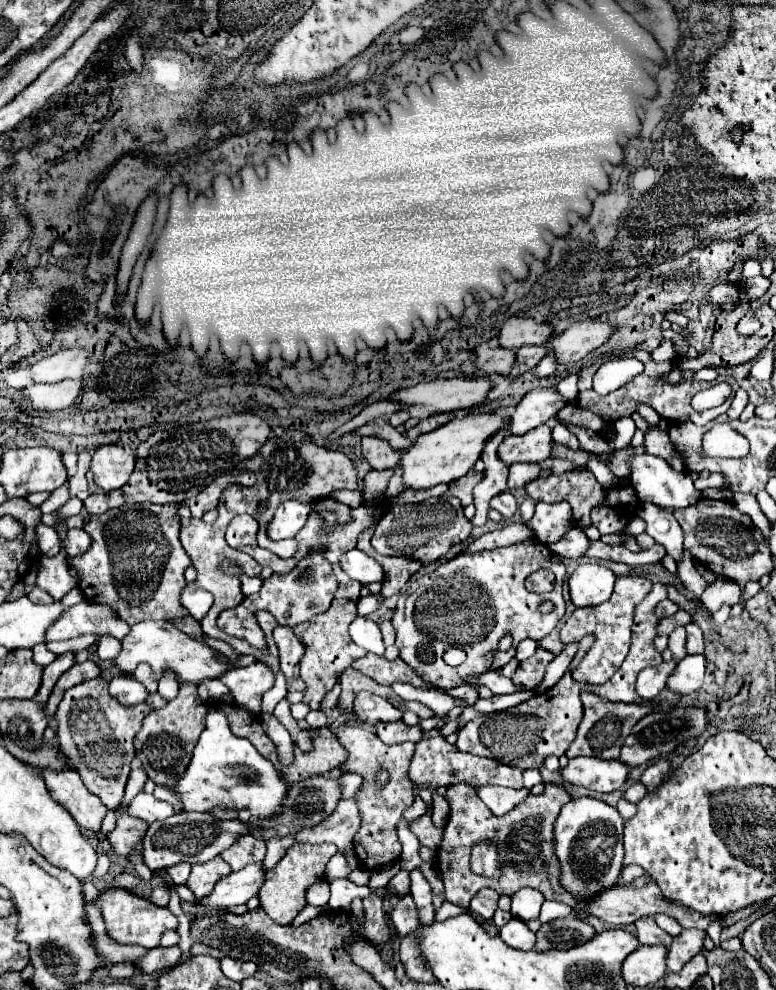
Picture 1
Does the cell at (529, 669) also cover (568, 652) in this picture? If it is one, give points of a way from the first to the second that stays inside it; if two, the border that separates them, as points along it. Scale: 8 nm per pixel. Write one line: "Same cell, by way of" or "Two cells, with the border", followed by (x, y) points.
Two cells, with the border (533, 690), (542, 681), (542, 678), (545, 674), (545, 669), (547, 668), (547, 665), (555, 658), (555, 655)

